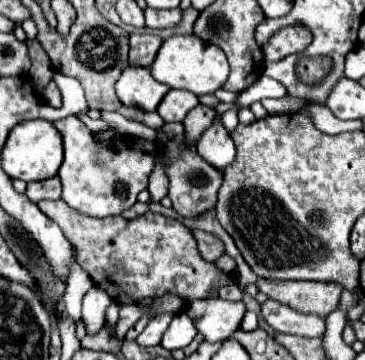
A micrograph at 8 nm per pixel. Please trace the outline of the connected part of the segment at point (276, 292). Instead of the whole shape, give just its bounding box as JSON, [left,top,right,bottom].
[255,280,343,318]

